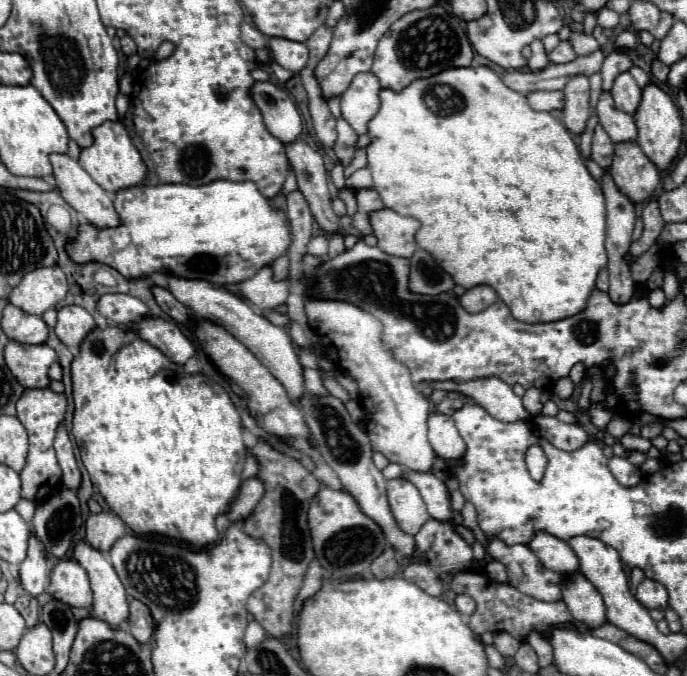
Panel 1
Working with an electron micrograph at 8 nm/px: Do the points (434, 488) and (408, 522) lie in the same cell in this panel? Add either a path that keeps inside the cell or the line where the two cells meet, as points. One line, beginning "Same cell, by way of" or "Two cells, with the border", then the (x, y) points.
Two cells, with the border (401, 478), (411, 481), (416, 486), (431, 518)

